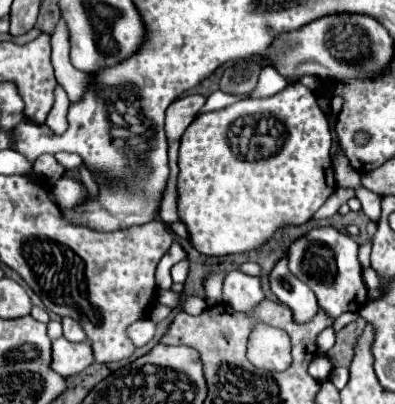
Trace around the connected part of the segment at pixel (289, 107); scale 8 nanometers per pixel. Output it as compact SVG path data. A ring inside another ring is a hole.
M292 83L286 91L266 99L238 101L226 109L202 113L182 135L178 149L178 217L188 229L190 243L204 255L242 253L266 243L280 225L300 225L308 221L336 189L334 169L328 157L328 117L320 111L316 95ZM276 105L280 111L276 113ZM262 123L280 123L262 133ZM252 143L264 155L252 155Z

